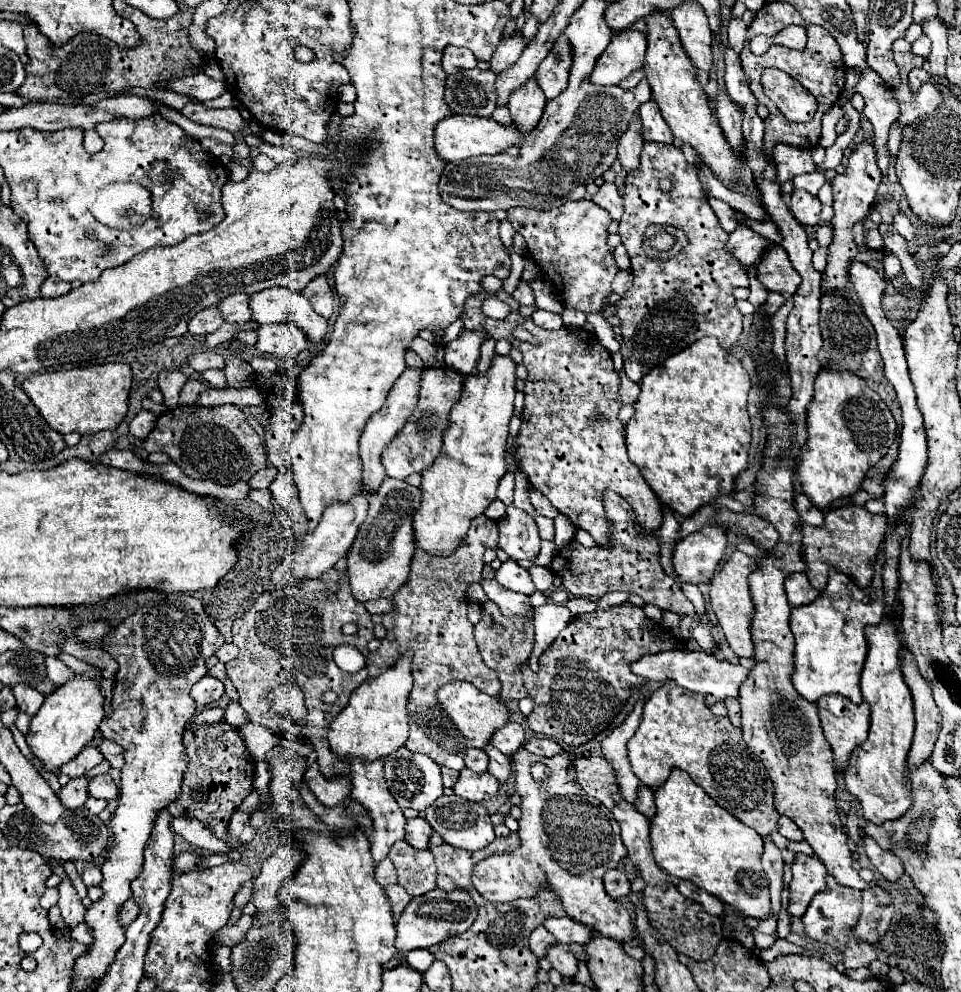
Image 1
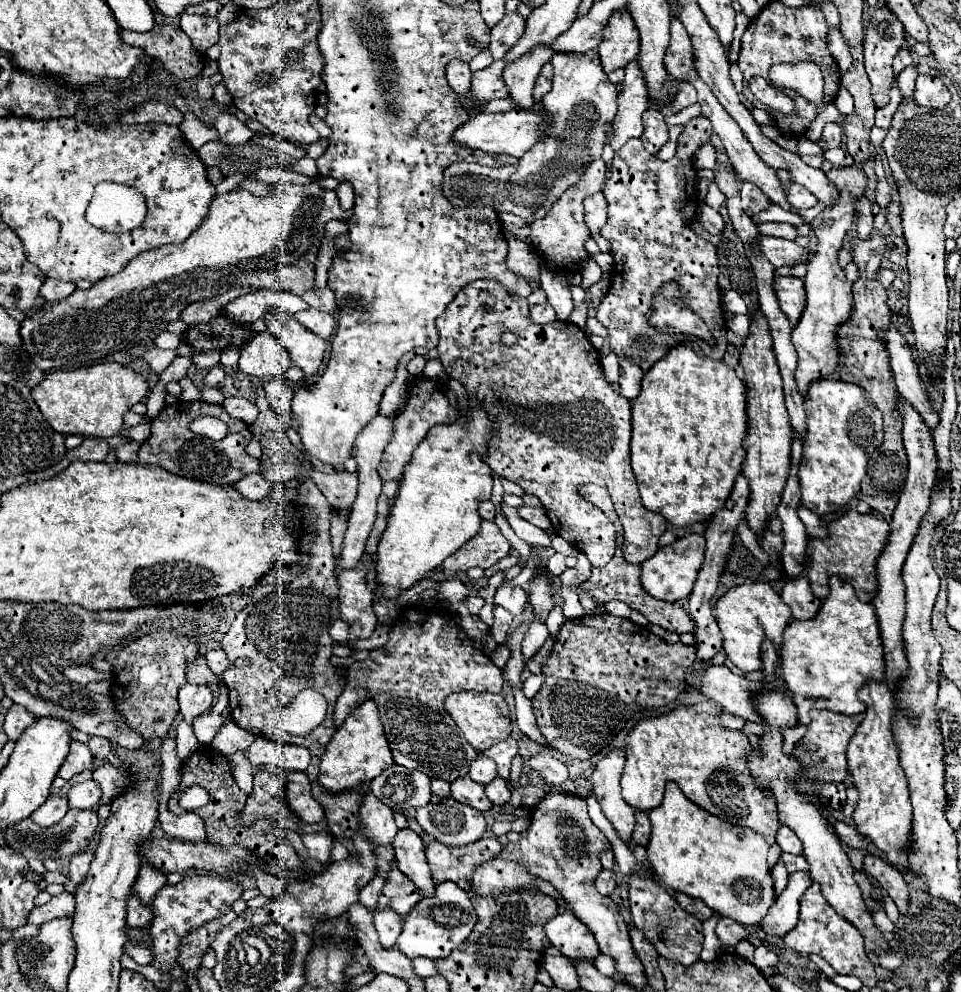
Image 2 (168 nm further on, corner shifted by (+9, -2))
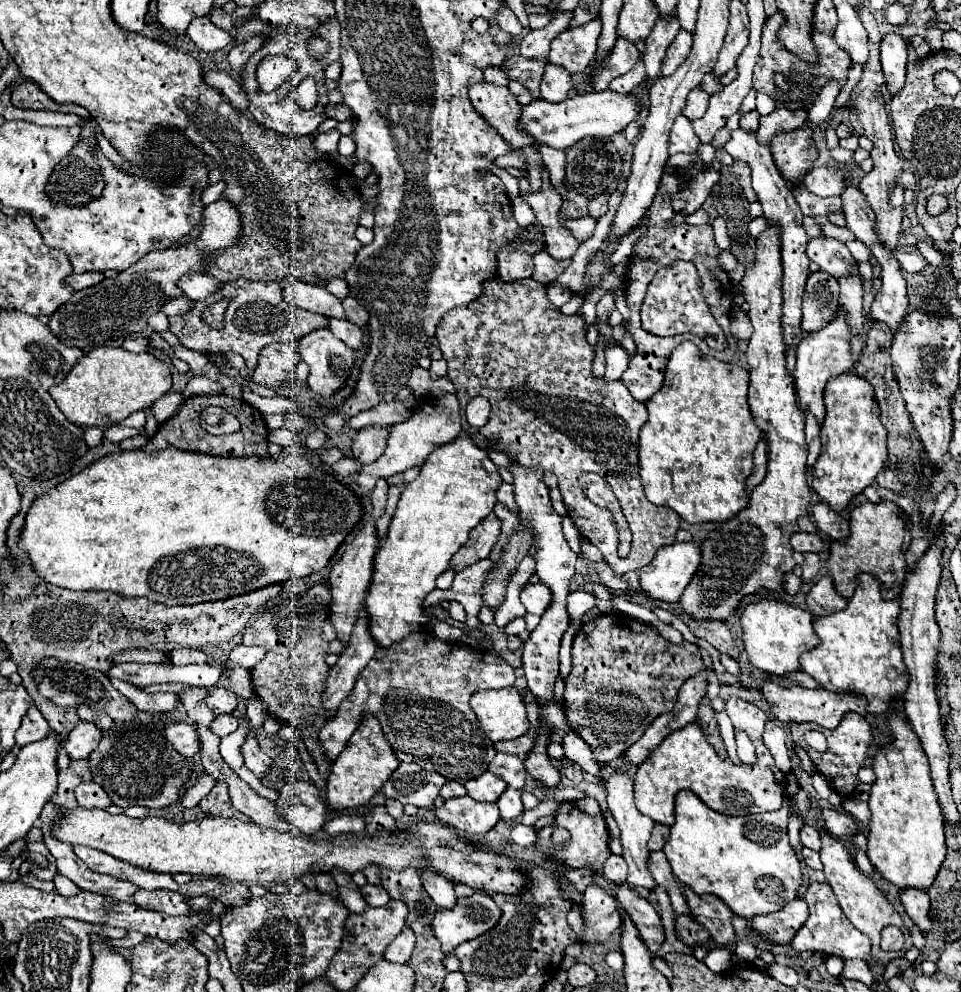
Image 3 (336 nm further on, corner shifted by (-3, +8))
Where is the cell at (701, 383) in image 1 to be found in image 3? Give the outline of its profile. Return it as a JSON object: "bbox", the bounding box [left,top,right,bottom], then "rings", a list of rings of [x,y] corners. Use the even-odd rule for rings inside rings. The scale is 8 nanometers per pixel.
{"bbox":[638,341,760,523],"rings":[[[684,341],[672,351],[672,355],[668,359],[668,365],[666,365],[666,373],[664,373],[664,385],[652,399],[646,401],[646,407],[648,407],[648,421],[640,431],[638,455],[640,455],[640,479],[642,479],[648,501],[654,503],[654,505],[672,507],[688,523],[726,521],[726,519],[734,517],[738,511],[742,511],[750,501],[748,491],[744,487],[744,481],[752,473],[752,453],[756,449],[756,443],[760,441],[760,431],[752,423],[752,415],[750,415],[750,409],[748,409],[748,371],[742,369],[740,365],[736,365],[736,363],[724,363],[724,361],[718,361],[714,357],[704,357],[704,355],[700,355],[700,349],[692,341]]]}

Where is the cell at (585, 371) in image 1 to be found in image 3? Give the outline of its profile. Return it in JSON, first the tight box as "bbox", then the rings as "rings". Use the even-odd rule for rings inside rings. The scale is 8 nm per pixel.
{"bbox":[436,275,680,575],"rings":[[[496,275],[484,281],[482,295],[478,299],[452,309],[440,319],[436,337],[440,341],[440,351],[448,363],[448,379],[456,387],[460,407],[466,407],[468,401],[476,395],[488,399],[492,405],[490,421],[484,427],[476,429],[468,425],[464,417],[462,429],[468,431],[472,441],[484,451],[488,451],[488,447],[494,447],[516,459],[516,463],[522,467],[542,473],[554,473],[558,477],[558,489],[562,493],[568,517],[572,517],[580,535],[602,551],[606,563],[618,575],[642,569],[652,561],[662,545],[670,545],[676,541],[680,515],[676,515],[676,511],[672,511],[670,507],[658,507],[650,503],[640,481],[638,433],[648,419],[646,405],[634,399],[622,381],[606,381],[604,377],[592,375],[592,361],[596,351],[586,341],[586,323],[582,315],[564,315],[562,311],[550,307],[544,285],[530,277],[506,283]],[[582,471],[594,471],[608,479],[608,483],[612,485],[612,491],[618,497],[632,531],[632,551],[626,559],[618,557],[616,553],[618,529],[614,515],[608,509],[594,505],[580,489],[578,475]]]}

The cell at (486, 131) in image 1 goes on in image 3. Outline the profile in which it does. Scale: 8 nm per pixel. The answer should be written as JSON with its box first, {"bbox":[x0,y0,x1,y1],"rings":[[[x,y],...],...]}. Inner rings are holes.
{"bbox":[518,89,640,149],"rings":[[[606,89],[592,95],[574,93],[560,103],[536,99],[522,107],[518,127],[524,133],[532,135],[542,145],[554,149],[566,149],[584,137],[610,137],[622,131],[630,121],[634,121],[638,113],[640,113],[640,103],[634,99],[634,95],[620,95]]]}

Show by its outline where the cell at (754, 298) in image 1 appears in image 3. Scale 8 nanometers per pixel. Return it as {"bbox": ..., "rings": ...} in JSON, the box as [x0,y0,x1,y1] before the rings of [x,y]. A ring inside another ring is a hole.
{"bbox":[732,309,752,339],"rings":[[[742,309],[732,313],[732,335],[736,339],[748,339],[752,335],[752,323],[750,323],[746,311],[742,311]]]}

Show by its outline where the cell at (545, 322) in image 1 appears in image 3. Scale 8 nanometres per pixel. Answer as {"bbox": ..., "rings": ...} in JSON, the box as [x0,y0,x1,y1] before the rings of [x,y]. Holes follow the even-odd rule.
{"bbox":[548,285,572,307],"rings":[[[548,285],[548,299],[554,307],[562,307],[568,301],[568,295],[572,295],[570,289],[560,285]]]}

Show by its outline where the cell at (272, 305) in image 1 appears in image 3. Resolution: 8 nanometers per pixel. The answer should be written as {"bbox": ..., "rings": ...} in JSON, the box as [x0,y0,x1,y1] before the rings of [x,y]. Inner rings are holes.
{"bbox":[300,329,354,397],"rings":[[[314,329],[300,339],[300,351],[302,351],[304,363],[308,363],[308,367],[310,367],[308,385],[314,393],[330,397],[334,391],[338,391],[342,387],[342,383],[346,381],[350,367],[354,363],[354,351],[350,347],[346,347],[344,341],[334,337],[330,329]]]}

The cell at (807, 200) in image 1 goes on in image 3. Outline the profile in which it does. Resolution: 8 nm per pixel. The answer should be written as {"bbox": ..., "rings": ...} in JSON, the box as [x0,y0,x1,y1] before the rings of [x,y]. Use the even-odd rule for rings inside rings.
{"bbox":[804,167,846,197],"rings":[[[818,167],[818,169],[810,169],[804,175],[804,187],[818,195],[818,197],[830,197],[830,195],[840,195],[840,191],[846,185],[846,177],[844,173],[836,171],[836,169],[828,169],[828,167]]]}

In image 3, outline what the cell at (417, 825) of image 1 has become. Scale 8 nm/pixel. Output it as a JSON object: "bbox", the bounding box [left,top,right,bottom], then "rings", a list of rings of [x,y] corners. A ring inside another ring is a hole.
{"bbox":[420,867,456,907],"rings":[[[424,867],[420,871],[422,877],[422,885],[426,889],[426,893],[432,897],[432,901],[438,907],[452,907],[456,903],[456,893],[452,887],[452,881],[448,881],[442,873],[434,871],[432,867]]]}

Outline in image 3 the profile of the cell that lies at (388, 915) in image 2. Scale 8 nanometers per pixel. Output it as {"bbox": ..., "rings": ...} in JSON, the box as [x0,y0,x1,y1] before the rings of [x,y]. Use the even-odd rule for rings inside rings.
{"bbox":[384,925,414,963],"rings":[[[406,925],[400,931],[400,935],[390,943],[384,959],[392,963],[408,963],[412,951],[414,951],[414,935],[412,935],[412,929]]]}

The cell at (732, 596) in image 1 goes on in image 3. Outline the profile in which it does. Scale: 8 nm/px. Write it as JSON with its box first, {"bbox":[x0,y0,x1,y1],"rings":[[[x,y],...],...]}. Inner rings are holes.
{"bbox":[740,597,818,675],"rings":[[[766,597],[748,603],[742,611],[740,623],[742,623],[744,649],[748,653],[750,665],[772,675],[784,675],[788,671],[800,669],[798,655],[810,651],[818,643],[816,633],[812,629],[812,613],[798,609],[790,603],[784,603],[780,599]]]}

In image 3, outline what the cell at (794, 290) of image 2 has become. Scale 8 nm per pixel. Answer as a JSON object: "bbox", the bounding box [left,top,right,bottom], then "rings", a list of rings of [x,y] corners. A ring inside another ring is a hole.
{"bbox":[802,271,838,331],"rings":[[[824,271],[810,273],[802,295],[802,331],[816,331],[816,327],[824,327],[824,323],[836,315],[836,307],[838,281]]]}

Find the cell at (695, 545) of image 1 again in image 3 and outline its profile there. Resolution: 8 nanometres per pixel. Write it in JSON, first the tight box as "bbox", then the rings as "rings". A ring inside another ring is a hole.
{"bbox":[640,541,702,603],"rings":[[[688,541],[688,543],[672,543],[672,545],[664,545],[658,549],[656,557],[640,569],[640,587],[646,595],[666,601],[666,603],[674,603],[682,597],[684,589],[688,587],[688,583],[692,581],[692,577],[698,573],[700,563],[702,563],[702,555],[700,555],[700,543]]]}

